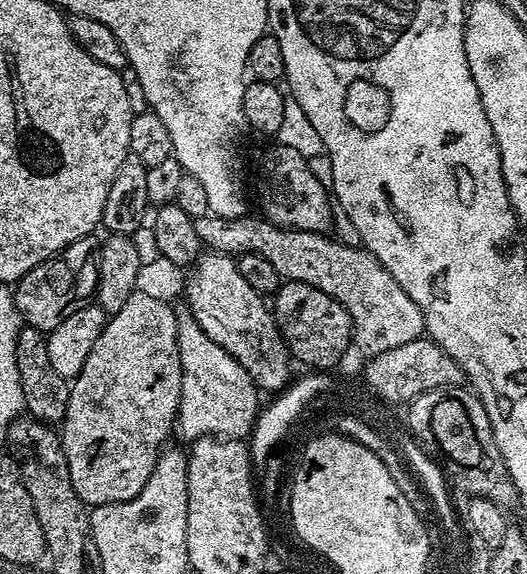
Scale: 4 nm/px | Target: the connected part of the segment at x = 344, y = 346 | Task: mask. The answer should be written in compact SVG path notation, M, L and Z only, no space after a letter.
M285 281L280 289L275 291L274 298L276 298L276 306L274 302L276 326L280 329L280 337L284 339L284 345L288 347L289 355L295 361L297 358L298 361L305 362L308 368L316 372L328 372L336 368L334 366L339 364L340 357L347 352L348 346L350 350L352 342L352 321L346 308L342 308L342 304L338 304L338 300L326 296L326 292L301 282Z

